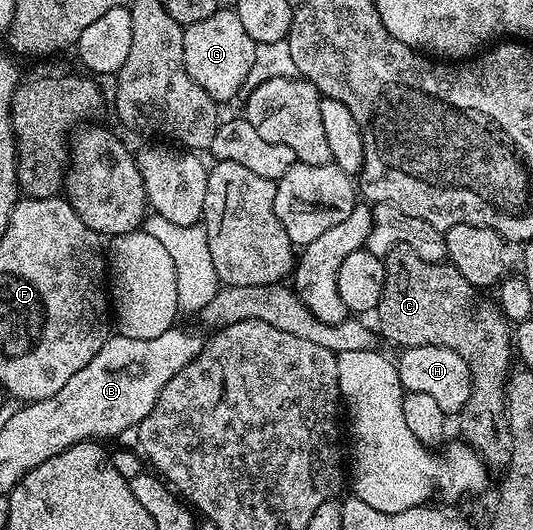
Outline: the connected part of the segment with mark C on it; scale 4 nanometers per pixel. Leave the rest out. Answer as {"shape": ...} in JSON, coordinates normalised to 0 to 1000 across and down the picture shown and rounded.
{"shape":[[[743,462],[719,491],[719,557],[704,585],[704,600],[715,611],[713,634],[743,655],[846,655],[846,662],[869,670],[884,700],[887,736],[861,781],[872,823],[867,826],[910,864],[919,887],[953,885],[959,813],[947,774],[947,717],[966,681],[957,608],[923,566],[895,568],[897,547],[844,496],[786,489],[762,462]]]}

